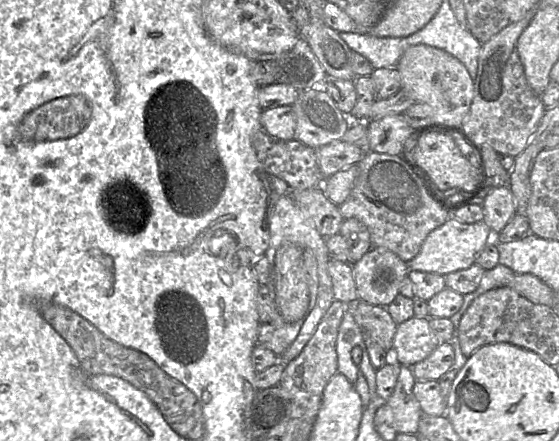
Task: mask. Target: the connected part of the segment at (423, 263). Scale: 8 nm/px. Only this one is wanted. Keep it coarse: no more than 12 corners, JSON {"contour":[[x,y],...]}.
{"contour":[[451,216],[427,236],[410,270],[468,269],[493,238],[484,221]]}

